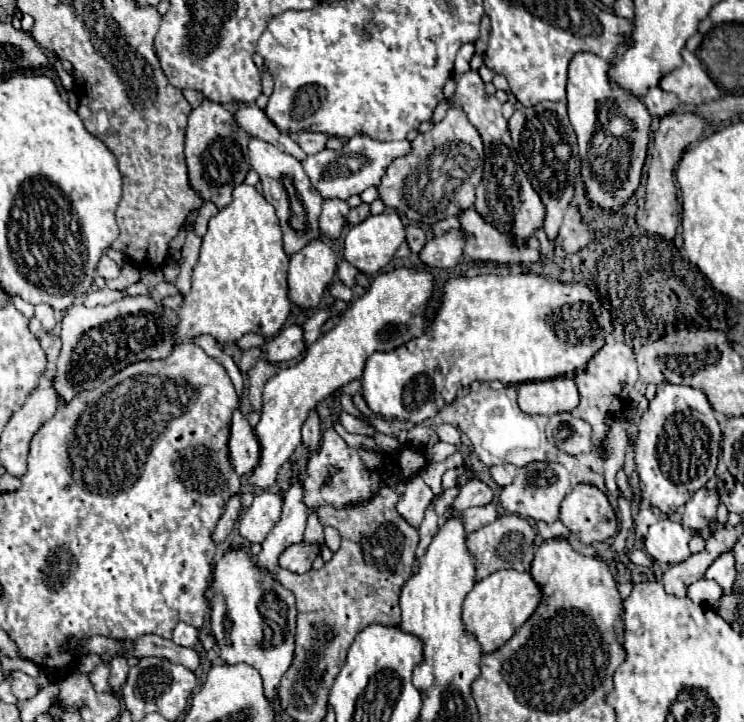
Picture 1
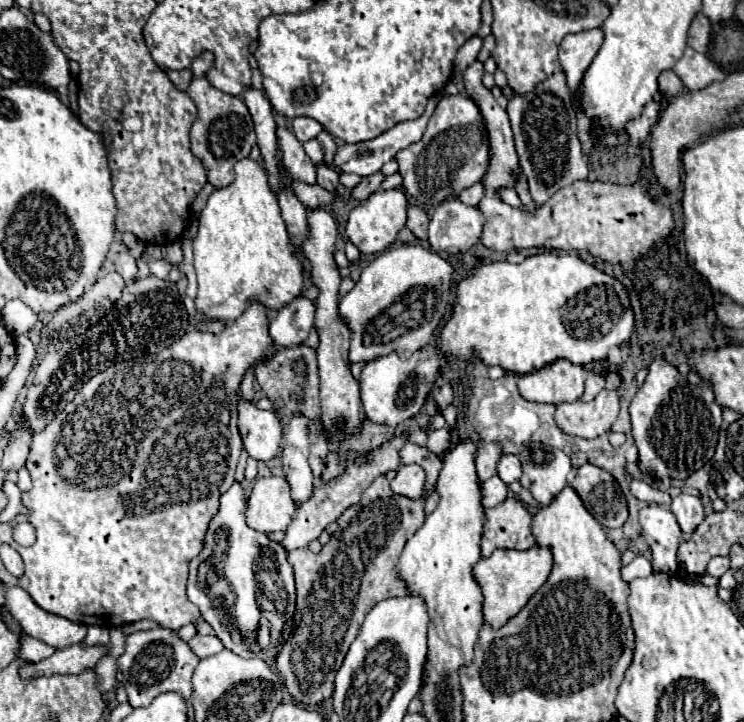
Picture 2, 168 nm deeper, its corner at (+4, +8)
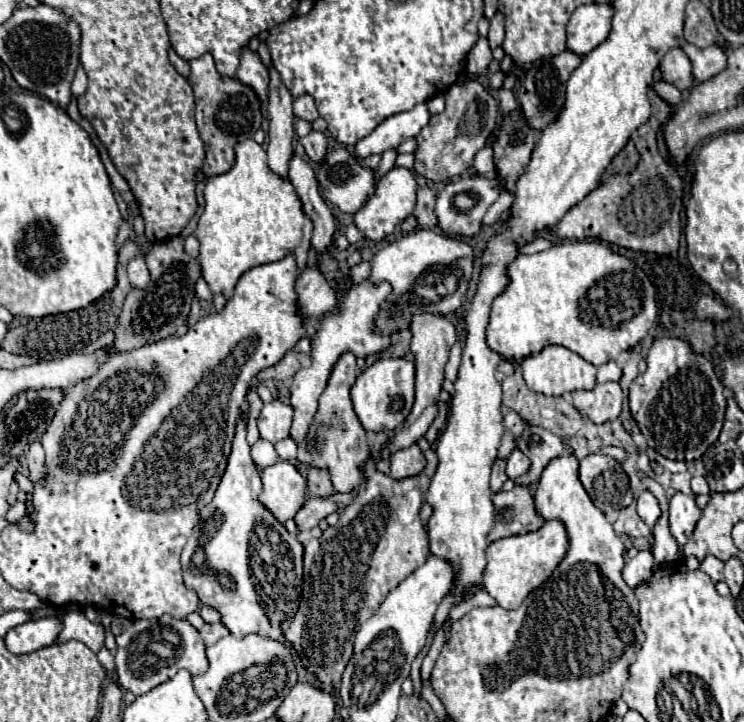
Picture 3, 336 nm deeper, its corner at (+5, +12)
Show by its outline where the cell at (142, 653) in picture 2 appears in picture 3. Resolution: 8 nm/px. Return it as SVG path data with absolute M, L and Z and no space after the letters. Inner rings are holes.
M168 614L154 620L134 620L130 628L116 638L116 674L122 688L136 696L152 690L154 686L170 680L180 668L192 672L192 676L206 672L206 644L200 632L188 620L176 620Z

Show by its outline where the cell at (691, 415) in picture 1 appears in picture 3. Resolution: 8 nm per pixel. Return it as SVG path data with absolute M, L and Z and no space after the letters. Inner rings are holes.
M658 338L654 340L648 356L646 356L646 372L640 374L630 384L630 410L636 418L642 434L648 438L648 446L658 450L662 456L670 460L696 460L700 458L708 446L718 440L724 422L726 398L722 394L724 386L716 376L710 360L702 354L692 352L690 344L680 338Z

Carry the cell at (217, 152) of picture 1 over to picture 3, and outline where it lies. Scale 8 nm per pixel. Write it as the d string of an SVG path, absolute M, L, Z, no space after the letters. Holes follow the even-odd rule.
M210 52L202 54L196 60L190 60L190 76L188 82L196 96L196 126L200 132L200 138L206 144L206 158L202 172L210 176L218 176L222 172L228 172L234 164L234 144L238 140L250 138L262 124L262 104L258 94L242 84L236 78L222 76L216 66Z

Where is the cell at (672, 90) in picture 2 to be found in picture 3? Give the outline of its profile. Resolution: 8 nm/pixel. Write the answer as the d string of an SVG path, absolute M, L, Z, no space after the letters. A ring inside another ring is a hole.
M670 48L660 62L660 70L662 70L662 80L674 84L682 92L690 90L694 84L692 62L682 48Z

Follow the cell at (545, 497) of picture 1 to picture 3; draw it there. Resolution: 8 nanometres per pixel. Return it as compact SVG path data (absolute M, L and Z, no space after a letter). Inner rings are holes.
M530 426L526 428L526 432L520 436L518 440L518 448L530 458L532 466L530 472L526 472L524 476L520 476L516 480L516 484L524 484L530 486L534 482L538 482L538 476L542 474L542 470L546 468L546 464L554 458L560 456L562 450L562 440L560 436L552 434L546 428L538 428L538 426Z

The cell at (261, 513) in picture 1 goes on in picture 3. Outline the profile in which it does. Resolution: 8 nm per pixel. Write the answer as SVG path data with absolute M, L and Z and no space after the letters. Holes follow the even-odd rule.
M276 462L262 470L264 490L260 502L284 524L306 502L306 478L290 462Z

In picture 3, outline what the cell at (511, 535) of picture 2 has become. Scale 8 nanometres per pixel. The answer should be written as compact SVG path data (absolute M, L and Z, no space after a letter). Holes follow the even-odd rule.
M514 486L510 492L496 492L492 502L496 508L496 526L492 528L488 542L534 532L546 522L536 512L534 498L526 486Z

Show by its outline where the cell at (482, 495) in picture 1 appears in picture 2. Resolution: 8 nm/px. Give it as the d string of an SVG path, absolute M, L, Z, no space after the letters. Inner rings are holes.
M479 444L477 458L475 458L479 482L485 482L485 480L489 480L491 476L497 474L495 466L497 466L499 458L501 458L501 452L499 452L497 444Z

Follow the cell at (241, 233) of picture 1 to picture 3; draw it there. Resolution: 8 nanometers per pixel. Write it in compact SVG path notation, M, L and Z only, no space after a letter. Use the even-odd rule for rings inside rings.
M248 138L238 142L234 150L234 166L228 172L206 180L206 206L196 230L204 280L214 294L222 292L226 298L234 294L234 286L246 270L282 260L288 252L296 254L298 268L304 270L314 228L310 216L302 210L302 202L292 182L268 168L262 144Z

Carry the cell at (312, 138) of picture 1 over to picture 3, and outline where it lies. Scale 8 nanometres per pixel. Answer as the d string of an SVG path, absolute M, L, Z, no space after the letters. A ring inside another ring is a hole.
M302 94L294 100L294 114L308 120L308 122L314 122L318 118L318 110L316 110L316 102L310 94Z

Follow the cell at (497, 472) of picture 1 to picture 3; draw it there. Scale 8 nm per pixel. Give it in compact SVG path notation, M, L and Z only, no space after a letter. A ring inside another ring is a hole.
M516 448L516 450L510 454L508 464L506 464L506 474L508 474L508 478L510 478L510 480L516 480L518 476L526 474L528 468L530 468L530 460Z

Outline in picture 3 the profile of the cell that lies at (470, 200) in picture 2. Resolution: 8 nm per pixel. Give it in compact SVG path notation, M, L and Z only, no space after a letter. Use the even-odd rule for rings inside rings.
M504 86L498 90L498 100L500 100L500 108L502 108L502 112L504 112L504 114L512 112L512 110L518 106L514 92L512 92L512 90L508 90L508 88L504 88Z

